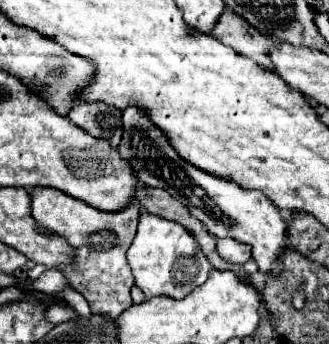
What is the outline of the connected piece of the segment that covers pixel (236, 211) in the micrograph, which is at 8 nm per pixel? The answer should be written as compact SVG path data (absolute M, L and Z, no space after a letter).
M129 105L121 109L121 115L123 115L121 117L123 139L117 151L121 153L121 157L125 157L125 161L131 163L137 181L151 187L165 189L179 203L189 207L191 213L209 229L209 233L217 237L231 237L241 243L249 243L253 247L253 259L257 261L261 271L265 273L281 271L281 263L277 261L277 257L285 247L287 223L281 217L279 209L261 191L245 189L227 177L213 175L181 159L173 149L167 133L161 131L157 125L153 125L149 115L141 107Z

